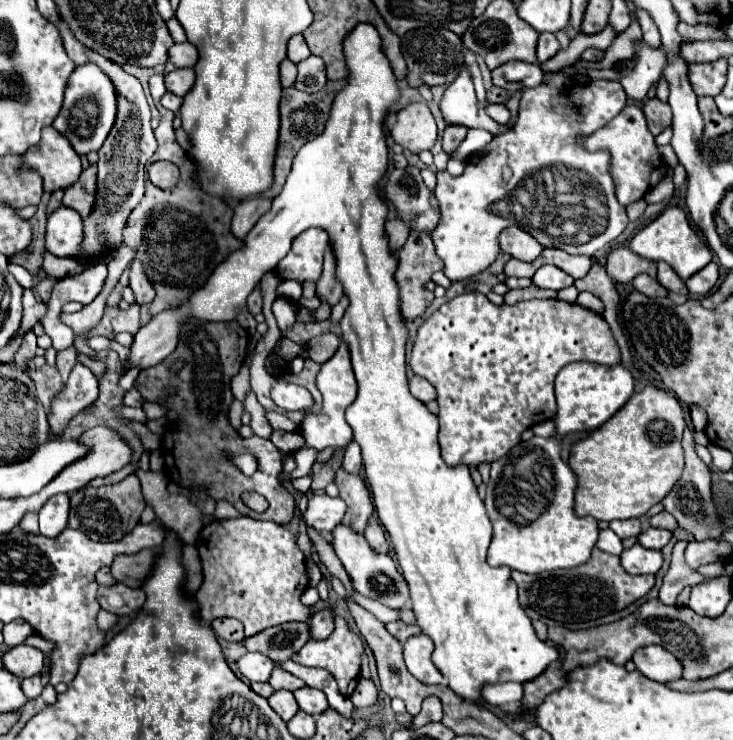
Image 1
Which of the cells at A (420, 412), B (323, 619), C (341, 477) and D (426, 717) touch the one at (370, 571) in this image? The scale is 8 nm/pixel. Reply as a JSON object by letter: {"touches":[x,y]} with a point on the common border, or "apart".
{"A":{"touches":[406,584]},"B":"apart","C":{"touches":[351,527]},"D":"apart"}

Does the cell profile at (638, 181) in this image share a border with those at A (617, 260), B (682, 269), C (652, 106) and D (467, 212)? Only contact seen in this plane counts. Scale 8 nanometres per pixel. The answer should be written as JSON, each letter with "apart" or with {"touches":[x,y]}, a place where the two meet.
{"A":"apart","B":"apart","C":{"touches":[646,123]},"D":{"touches":[609,156]}}

